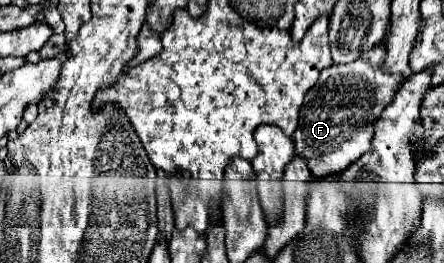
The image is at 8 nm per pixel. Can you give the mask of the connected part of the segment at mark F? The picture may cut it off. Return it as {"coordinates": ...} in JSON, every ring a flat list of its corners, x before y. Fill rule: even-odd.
{"coordinates":[[386,40,382,46,370,50,362,60,350,64,332,64,320,72,316,86,312,86,300,108,300,124,292,134,294,148,308,160,314,178,340,174,356,162,372,146,374,122,402,84,402,74,388,74,384,70]]}

